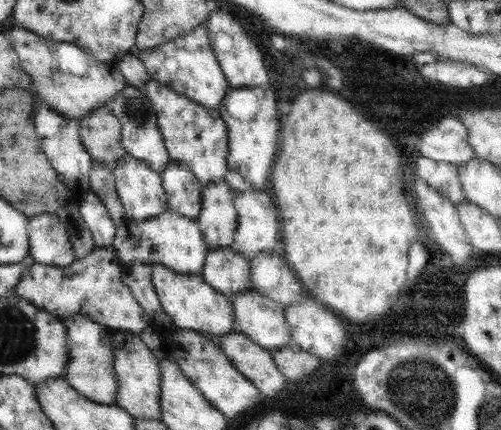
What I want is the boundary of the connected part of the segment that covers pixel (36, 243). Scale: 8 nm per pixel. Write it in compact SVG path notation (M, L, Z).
M43 213L29 218L29 255L39 264L66 267L75 260L68 229L61 218Z

